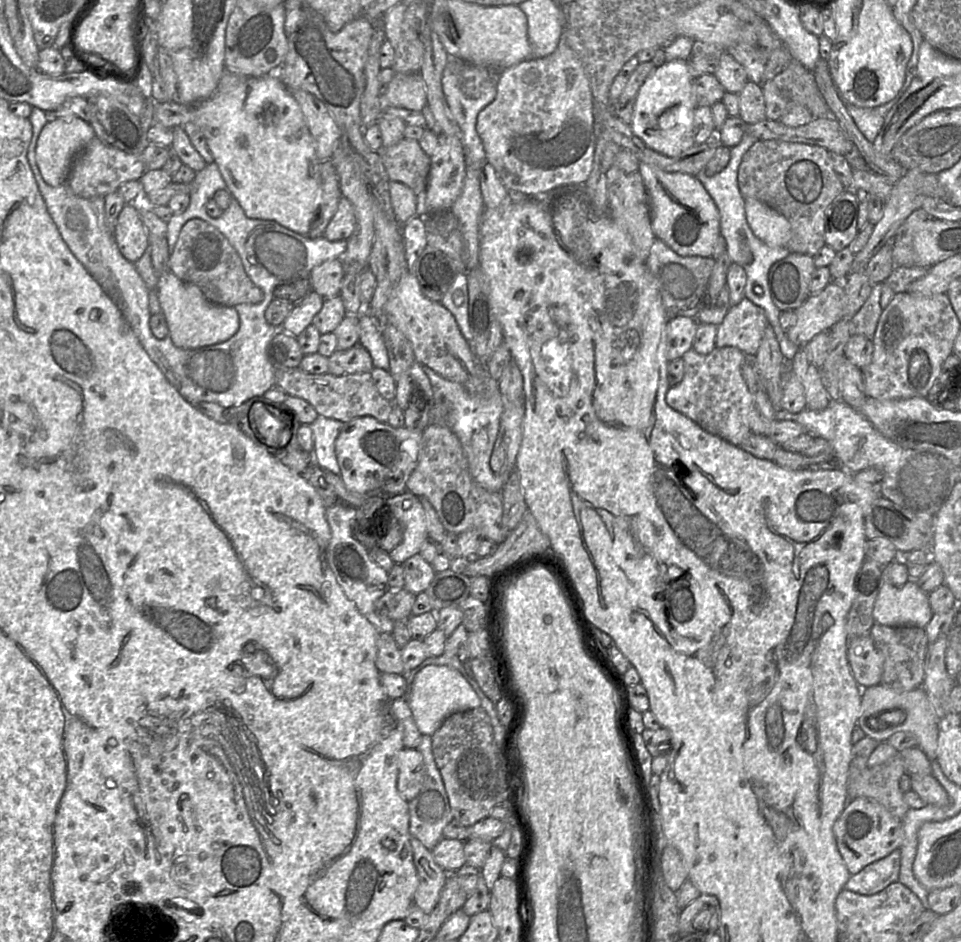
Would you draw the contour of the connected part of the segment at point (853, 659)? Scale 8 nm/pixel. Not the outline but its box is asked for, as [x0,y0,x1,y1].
[848,635,884,687]

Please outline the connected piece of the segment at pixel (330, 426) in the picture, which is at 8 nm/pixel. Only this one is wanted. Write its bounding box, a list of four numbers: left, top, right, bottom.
[309,415,344,475]

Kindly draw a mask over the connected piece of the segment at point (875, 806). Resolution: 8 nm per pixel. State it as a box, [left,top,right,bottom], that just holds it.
[833,797,904,875]

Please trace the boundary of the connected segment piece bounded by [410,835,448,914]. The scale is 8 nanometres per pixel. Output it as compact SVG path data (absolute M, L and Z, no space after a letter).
M411 835L410 843L419 878L413 902L424 913L430 914L439 902L440 893L445 885L448 873L434 861L431 851L415 836Z

